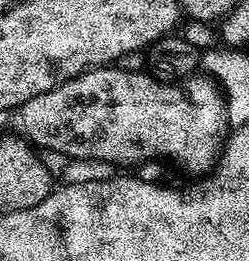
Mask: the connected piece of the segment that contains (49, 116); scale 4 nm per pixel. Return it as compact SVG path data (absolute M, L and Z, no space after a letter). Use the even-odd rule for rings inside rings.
M123 67L89 69L20 105L17 125L19 121L22 136L32 146L60 153L63 159L97 159L112 167L143 165L146 161L172 161L185 172L195 173L191 175L210 173L229 136L227 103L222 88L207 75L192 75L176 83L159 81L147 71L138 73L135 69L119 68Z

